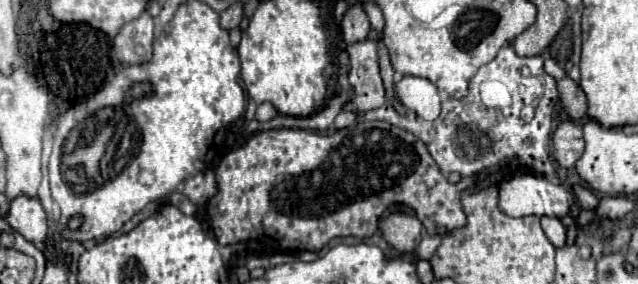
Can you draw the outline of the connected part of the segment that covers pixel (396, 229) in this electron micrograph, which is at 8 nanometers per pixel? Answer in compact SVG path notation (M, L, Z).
M390 214L380 218L380 232L384 240L402 254L412 254L422 240L422 222L408 214Z

